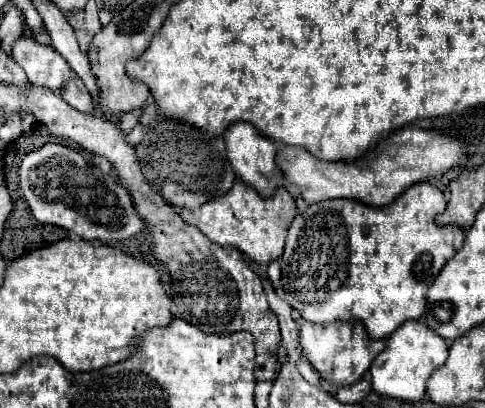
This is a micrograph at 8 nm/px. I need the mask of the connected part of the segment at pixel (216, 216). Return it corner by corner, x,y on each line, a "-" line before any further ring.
237,180
221,198
209,200
197,210
181,208
179,214
187,224
197,226
209,240
221,246
233,246
257,264
269,264
283,254
285,236
297,214
297,206
295,198
283,186
277,190
277,194
273,194
273,198
261,198
253,186
245,186
245,182

